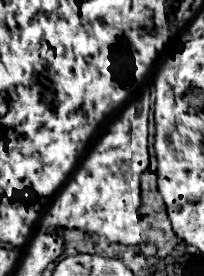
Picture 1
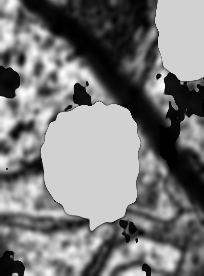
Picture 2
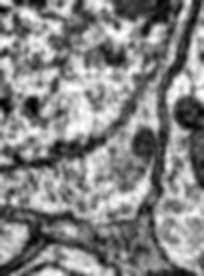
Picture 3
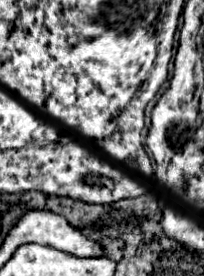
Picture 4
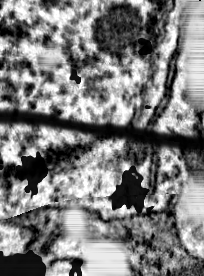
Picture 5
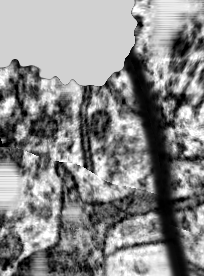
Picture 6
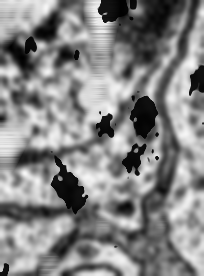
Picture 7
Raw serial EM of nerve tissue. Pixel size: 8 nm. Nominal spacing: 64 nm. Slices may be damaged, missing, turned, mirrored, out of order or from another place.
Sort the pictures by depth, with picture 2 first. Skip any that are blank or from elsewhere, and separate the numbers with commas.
2, 7, 1, 6, 3, 5, 4

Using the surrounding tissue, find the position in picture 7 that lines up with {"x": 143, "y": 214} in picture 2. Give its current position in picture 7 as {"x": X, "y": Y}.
{"x": 115, "y": 225}

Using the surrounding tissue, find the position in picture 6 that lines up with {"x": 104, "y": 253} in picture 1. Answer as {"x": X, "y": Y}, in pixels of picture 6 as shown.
{"x": 120, "y": 214}

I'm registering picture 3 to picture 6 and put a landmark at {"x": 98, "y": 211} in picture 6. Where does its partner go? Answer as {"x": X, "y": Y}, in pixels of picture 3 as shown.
{"x": 121, "y": 237}

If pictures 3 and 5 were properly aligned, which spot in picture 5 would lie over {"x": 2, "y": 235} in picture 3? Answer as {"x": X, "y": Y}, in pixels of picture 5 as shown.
{"x": 23, "y": 239}

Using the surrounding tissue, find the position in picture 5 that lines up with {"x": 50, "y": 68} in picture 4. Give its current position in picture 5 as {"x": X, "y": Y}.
{"x": 48, "y": 91}

